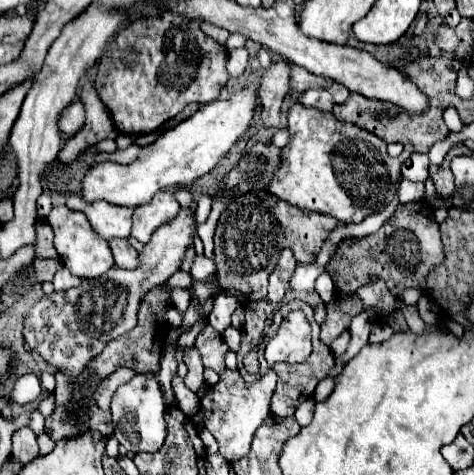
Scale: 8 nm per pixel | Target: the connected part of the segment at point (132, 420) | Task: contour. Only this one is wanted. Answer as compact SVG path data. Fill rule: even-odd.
M135 375L129 383L121 385L111 401L111 413L113 413L113 427L115 427L115 437L119 441L119 445L127 451L139 453L139 451L159 451L165 435L167 435L167 427L165 427L165 397L161 391L161 385L157 383L157 379L153 375Z

